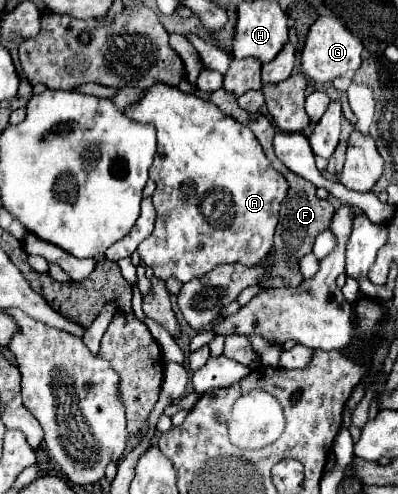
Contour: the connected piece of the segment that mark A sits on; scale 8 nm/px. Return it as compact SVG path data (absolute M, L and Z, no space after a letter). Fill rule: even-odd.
M155 85L151 89L145 91L145 97L131 105L125 115L129 117L135 117L135 121L143 121L143 123L153 123L155 129L157 129L157 153L155 153L155 159L149 167L149 177L157 183L157 189L153 193L153 203L155 203L155 209L157 209L157 223L155 223L155 229L153 233L137 247L139 255L141 255L141 261L153 269L155 277L161 277L161 279L169 279L171 275L177 277L179 281L191 281L191 279L199 279L203 277L205 273L209 273L211 269L215 269L217 265L221 263L241 263L241 265L255 265L257 261L261 261L265 257L265 253L269 253L269 249L273 247L273 235L275 235L275 229L277 229L277 221L279 221L279 205L281 201L285 199L287 195L287 181L281 173L277 173L269 159L265 157L259 141L255 139L255 135L251 133L249 127L237 123L235 119L227 117L221 109L217 109L213 103L209 101L203 101L191 93L181 93L179 89L175 87L169 87L169 85Z

